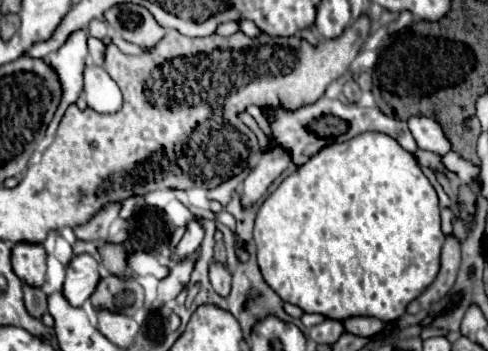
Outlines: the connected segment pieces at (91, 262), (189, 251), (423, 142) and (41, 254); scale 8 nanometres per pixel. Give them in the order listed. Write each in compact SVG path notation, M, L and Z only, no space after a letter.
M91 254L75 256L67 266L67 278L63 284L63 294L71 306L83 306L83 302L95 292L99 278L99 262Z
M193 218L193 220L189 222L187 230L185 230L185 236L183 236L181 242L177 244L177 254L179 254L181 258L193 256L193 254L199 250L203 238L205 238L205 228L203 228L203 224L201 224L197 218Z
M413 116L409 118L409 130L421 150L437 152L437 154L447 154L451 152L451 142L445 136L443 128L427 116Z
M15 244L11 250L11 264L15 276L27 286L41 288L45 282L45 250L41 244Z

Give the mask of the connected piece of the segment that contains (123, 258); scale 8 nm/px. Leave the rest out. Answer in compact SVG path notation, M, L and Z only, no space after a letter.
M101 244L99 252L101 264L107 268L109 274L115 274L117 278L127 276L127 256L131 254L131 250L127 252L123 244Z

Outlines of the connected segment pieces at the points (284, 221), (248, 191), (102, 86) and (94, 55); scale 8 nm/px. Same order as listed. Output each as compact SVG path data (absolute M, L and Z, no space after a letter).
M359 134L347 142L333 142L319 150L315 158L309 158L299 170L295 170L291 176L287 176L275 192L267 196L267 200L261 204L257 218L255 218L255 244L257 244L257 260L261 274L265 282L281 296L281 300L289 304L297 304L305 312L315 312L331 320L347 320L353 316L373 316L381 322L395 322L401 318L409 306L411 300L421 296L425 288L435 280L441 266L441 248L445 242L445 234L441 232L441 216L439 216L439 198L427 176L421 172L417 158L403 150L399 142L393 138L387 138L387 134Z
M273 146L271 150L263 152L261 162L253 168L253 172L247 176L245 186L243 186L243 206L255 204L269 184L291 164L291 152L283 150L283 146Z
M99 66L85 68L85 102L99 114L115 114L123 104L119 86Z
M89 36L88 58L93 59L94 62L96 60L98 64L98 60L99 63L102 62L104 55L105 55L105 44L103 44L101 40L97 40L97 38L91 38L91 36Z

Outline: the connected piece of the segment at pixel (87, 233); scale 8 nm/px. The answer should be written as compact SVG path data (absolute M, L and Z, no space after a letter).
M109 204L105 206L93 220L89 220L83 226L75 228L75 236L77 240L85 240L85 242L105 242L109 236L109 228L111 224L119 218L119 204Z

